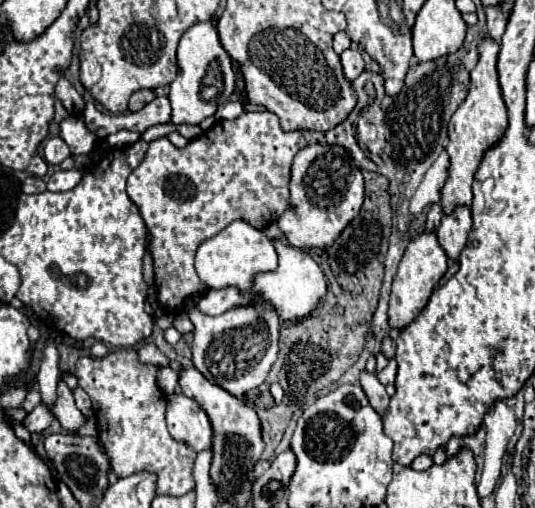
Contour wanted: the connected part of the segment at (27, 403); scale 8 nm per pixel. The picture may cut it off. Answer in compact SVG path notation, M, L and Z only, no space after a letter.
M37 387L33 389L33 391L29 391L27 396L25 397L25 401L23 401L23 405L21 405L21 409L23 409L26 413L31 412L37 405L41 402L41 395Z

